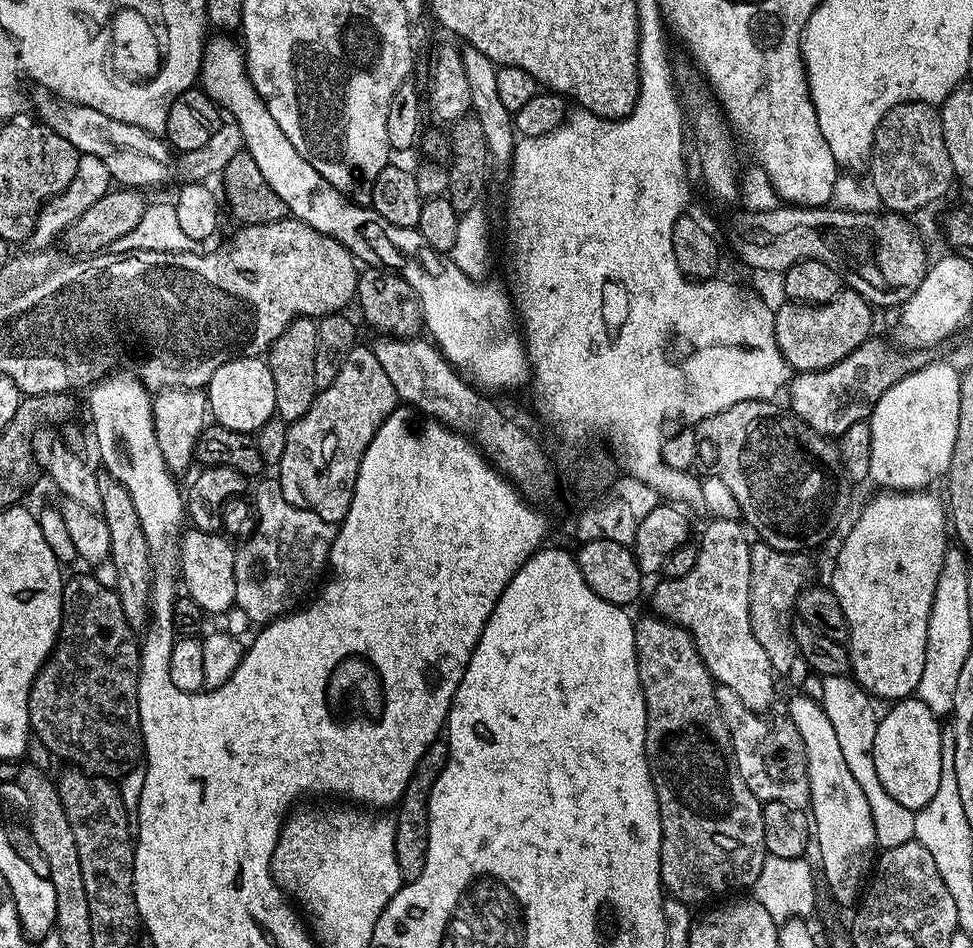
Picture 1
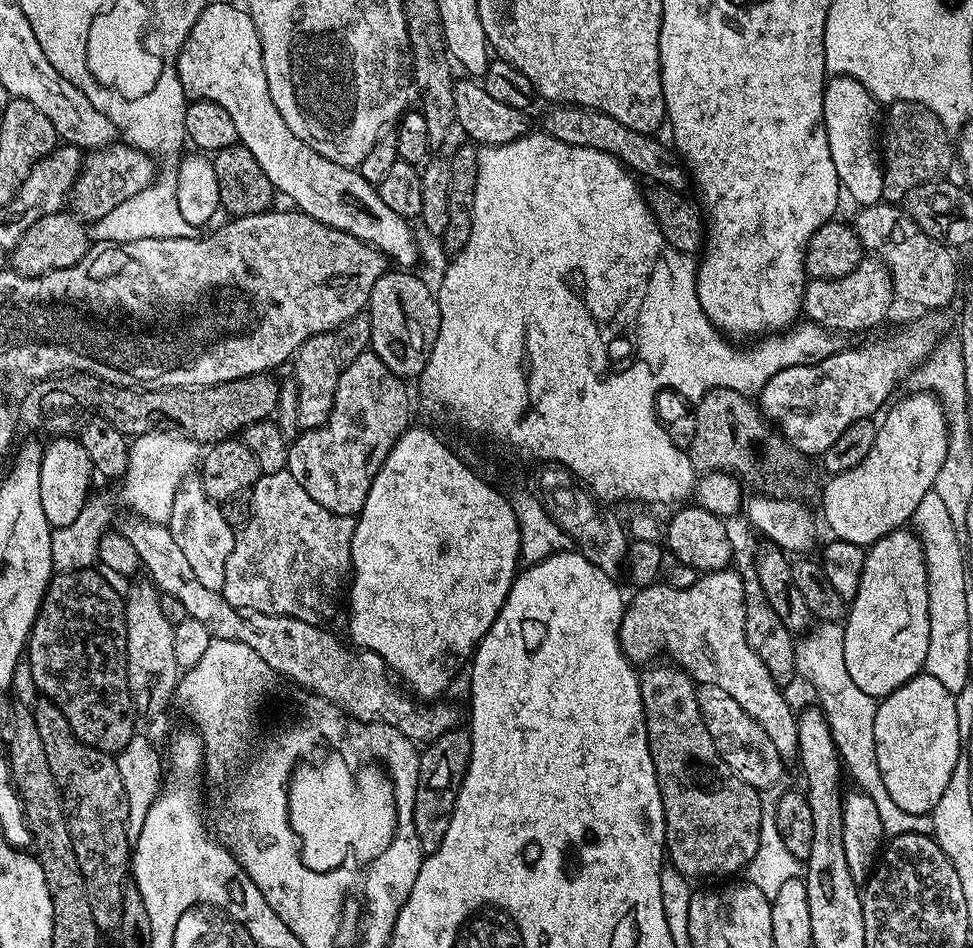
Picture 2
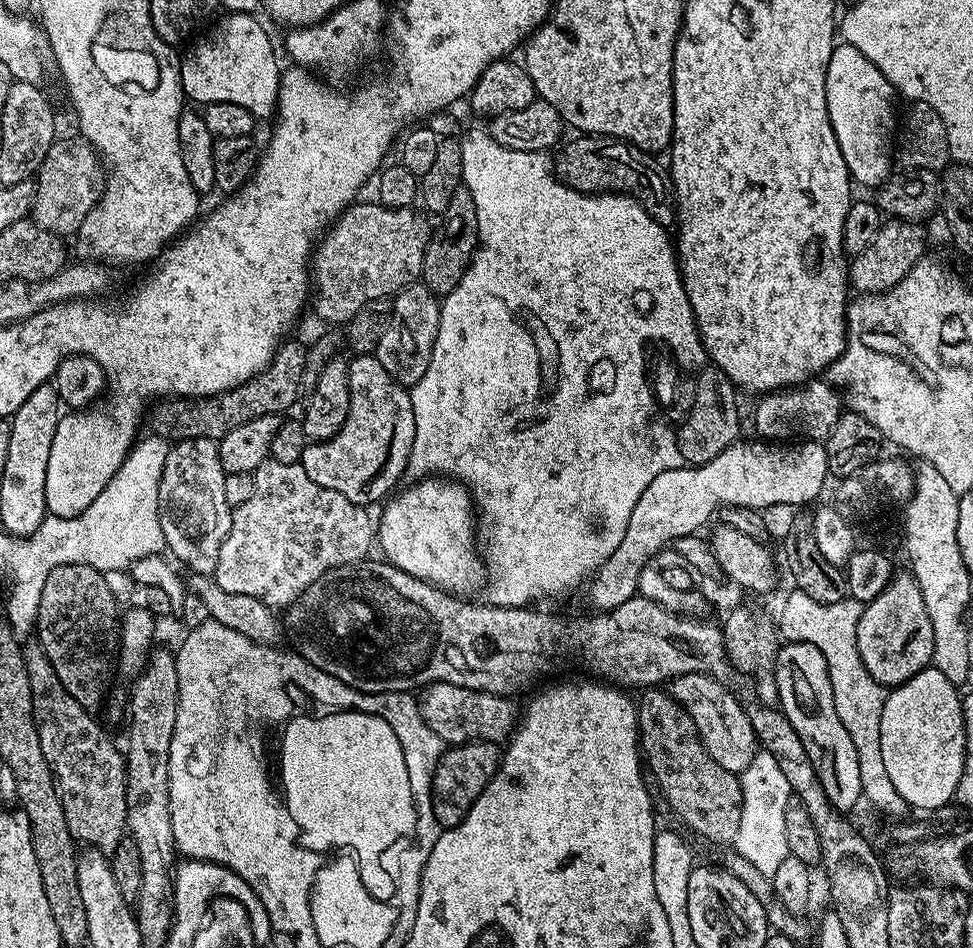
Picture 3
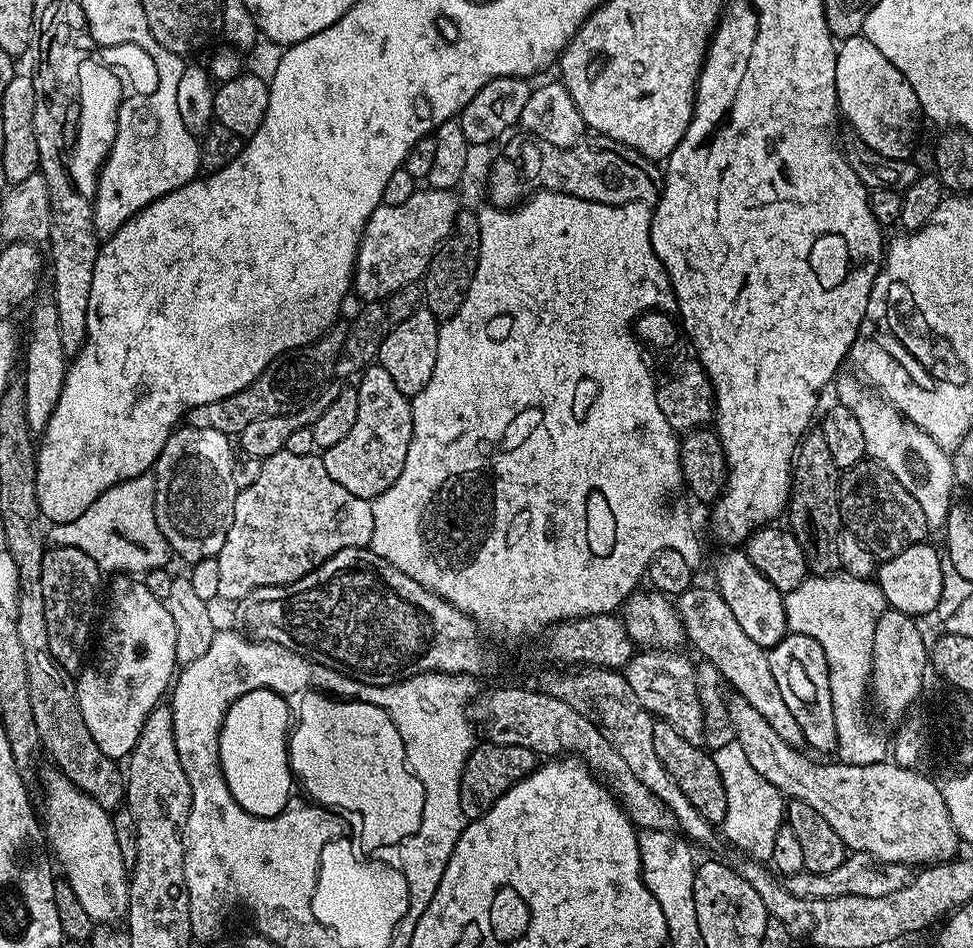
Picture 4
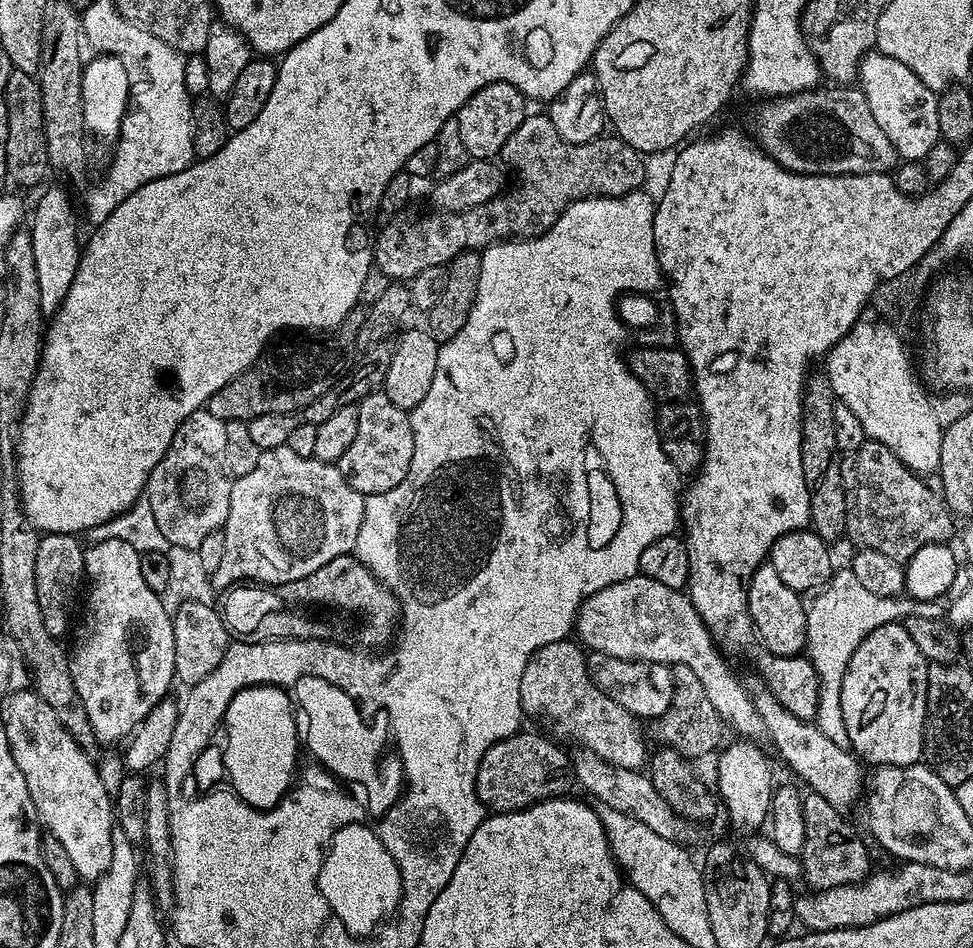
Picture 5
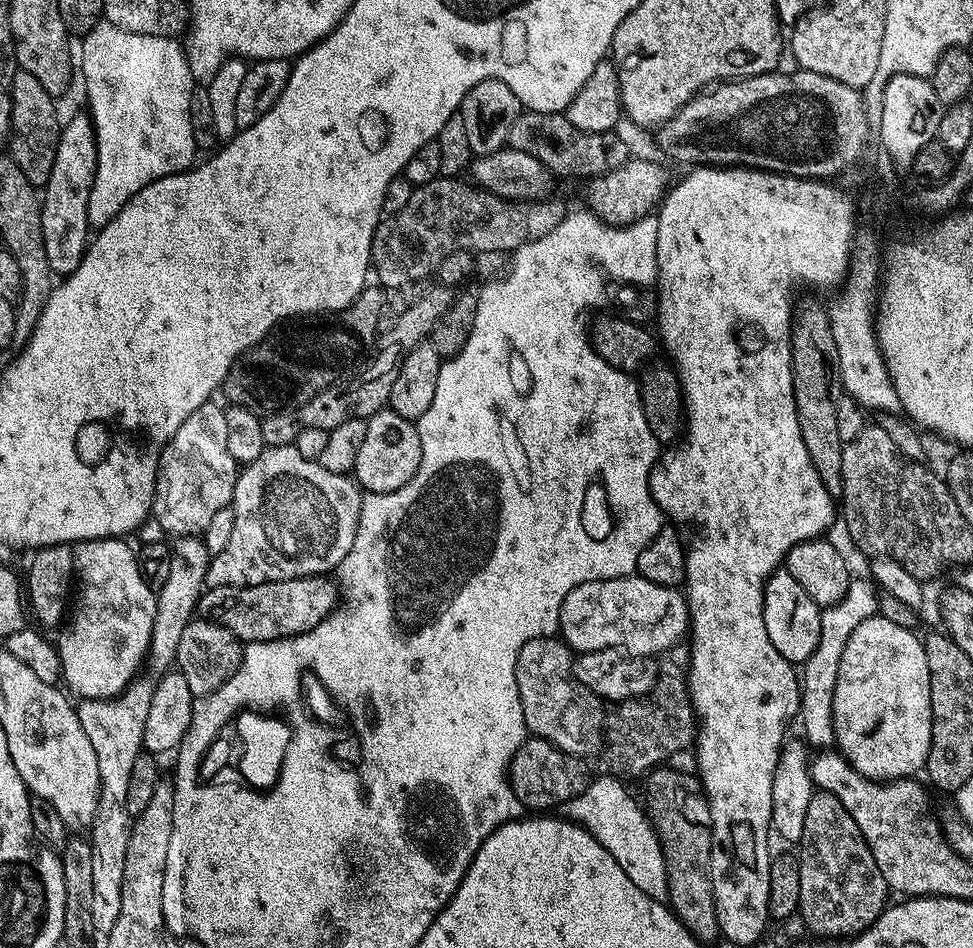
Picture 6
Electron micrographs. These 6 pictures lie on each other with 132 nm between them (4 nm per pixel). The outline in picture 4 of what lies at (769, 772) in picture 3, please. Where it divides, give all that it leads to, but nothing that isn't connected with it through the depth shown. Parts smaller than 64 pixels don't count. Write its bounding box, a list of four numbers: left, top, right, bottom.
[712,738,786,862]

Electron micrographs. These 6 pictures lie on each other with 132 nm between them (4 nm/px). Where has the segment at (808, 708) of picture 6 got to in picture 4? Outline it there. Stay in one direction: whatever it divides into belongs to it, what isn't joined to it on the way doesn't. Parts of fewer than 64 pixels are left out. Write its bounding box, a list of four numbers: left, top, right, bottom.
[783,574,890,766]

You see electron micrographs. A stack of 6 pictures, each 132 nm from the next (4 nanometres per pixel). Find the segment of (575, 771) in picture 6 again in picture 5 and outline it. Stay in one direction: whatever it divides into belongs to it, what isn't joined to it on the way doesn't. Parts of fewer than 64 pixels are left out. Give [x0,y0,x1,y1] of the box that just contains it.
[476,730,574,813]

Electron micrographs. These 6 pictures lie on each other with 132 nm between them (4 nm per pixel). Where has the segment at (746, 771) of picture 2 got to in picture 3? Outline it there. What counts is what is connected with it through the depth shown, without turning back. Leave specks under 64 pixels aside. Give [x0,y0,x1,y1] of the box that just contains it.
[666,672,758,774]

